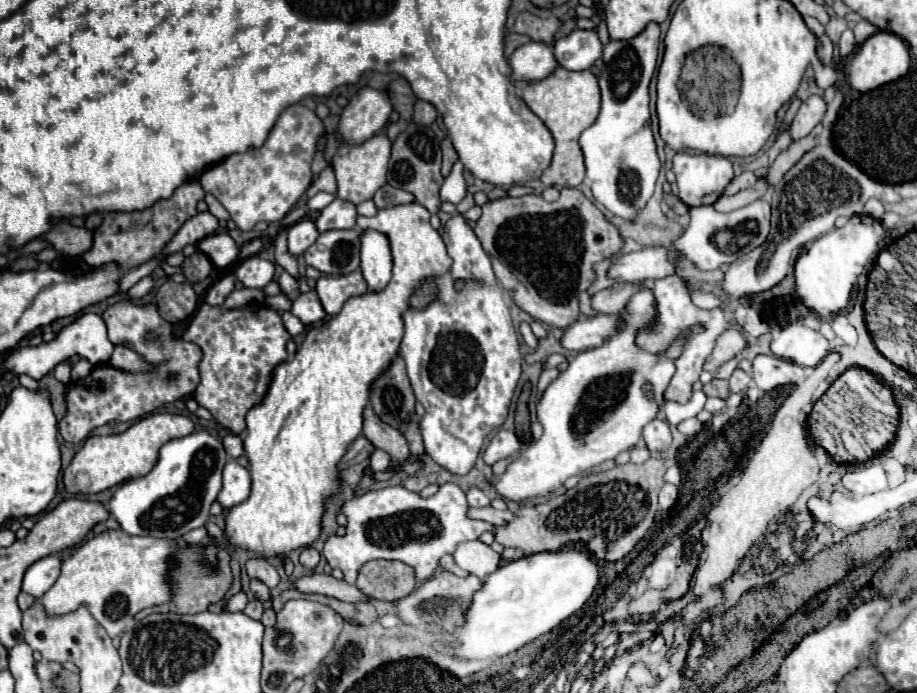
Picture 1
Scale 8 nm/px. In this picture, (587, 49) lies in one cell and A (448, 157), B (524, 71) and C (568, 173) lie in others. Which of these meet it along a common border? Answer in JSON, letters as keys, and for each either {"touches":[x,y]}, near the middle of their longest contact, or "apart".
{"A":"apart","B":{"touches":[553,55]},"C":{"touches":[574,71]}}

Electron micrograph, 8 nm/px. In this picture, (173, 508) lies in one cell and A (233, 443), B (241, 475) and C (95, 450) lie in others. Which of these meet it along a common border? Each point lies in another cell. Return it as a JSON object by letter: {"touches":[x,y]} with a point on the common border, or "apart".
{"A":{"touches":[224,448]},"B":{"touches":[222,479]},"C":{"touches":[157,458]}}

